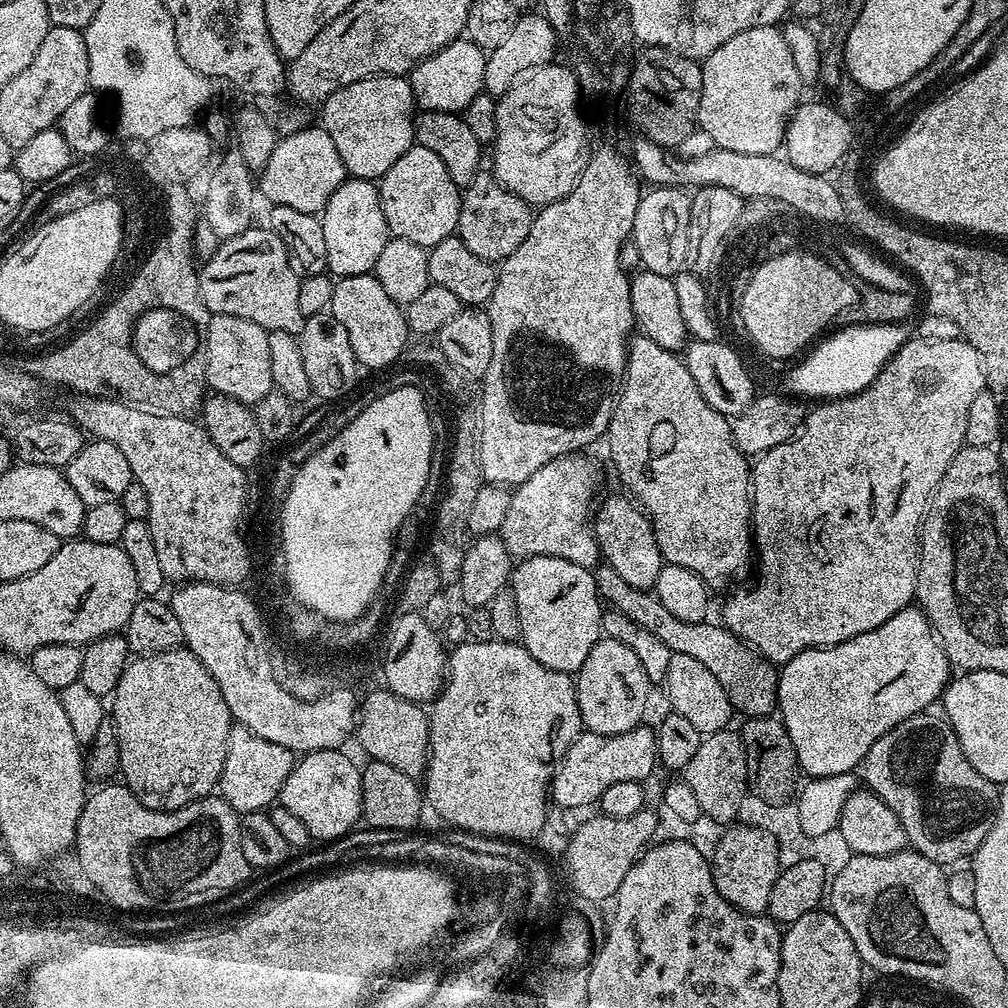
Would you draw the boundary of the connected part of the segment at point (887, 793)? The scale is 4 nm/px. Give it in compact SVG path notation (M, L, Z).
M932 715L912 716L894 726L894 730L882 734L882 738L870 746L864 758L862 773L868 779L867 787L876 793L878 799L886 802L894 814L898 814L898 822L902 822L902 830L906 830L908 844L935 864L952 866L967 861L976 853L978 846L982 846L986 834L990 834L996 821L996 811L1000 809L1000 788L994 782L982 778L982 774L970 766L947 719Z

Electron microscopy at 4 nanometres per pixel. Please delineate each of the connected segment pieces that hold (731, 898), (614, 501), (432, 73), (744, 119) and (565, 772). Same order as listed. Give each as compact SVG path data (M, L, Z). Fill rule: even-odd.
M736 824L723 832L710 856L715 889L741 912L761 915L767 911L774 882L782 870L777 840L770 833L750 825Z
M619 495L606 497L600 504L600 513L597 516L595 513L594 516L594 531L596 541L600 543L603 563L618 570L618 574L622 574L623 580L630 586L645 590L655 589L656 579L662 567L662 557L658 550L658 542L654 538L652 524L627 495Z
M461 38L450 42L430 58L423 60L410 73L412 99L417 109L425 112L463 113L479 92L484 91L486 54L474 42Z
M771 24L742 30L702 61L699 131L710 134L722 150L759 156L779 153L792 113L801 103L800 91L800 75L783 31Z
M637 726L626 730L622 734L607 736L606 734L594 734L587 730L580 733L579 738L570 746L570 750L562 758L562 762L556 767L552 775L550 785L550 800L553 805L560 808L584 808L587 804L595 805L600 796L606 792L607 787L614 786L618 782L644 782L652 771L657 771L656 758L656 734L651 727Z

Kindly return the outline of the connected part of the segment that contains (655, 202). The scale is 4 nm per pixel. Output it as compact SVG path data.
M652 186L641 195L630 240L638 246L640 263L647 271L671 277L685 271L690 242L691 205L691 195L682 188Z

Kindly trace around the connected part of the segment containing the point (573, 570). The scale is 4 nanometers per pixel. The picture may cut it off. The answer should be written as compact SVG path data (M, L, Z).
M530 556L513 567L510 587L518 602L524 649L550 670L579 672L586 654L602 639L602 601L596 593L595 575L574 562L566 562L566 558Z

